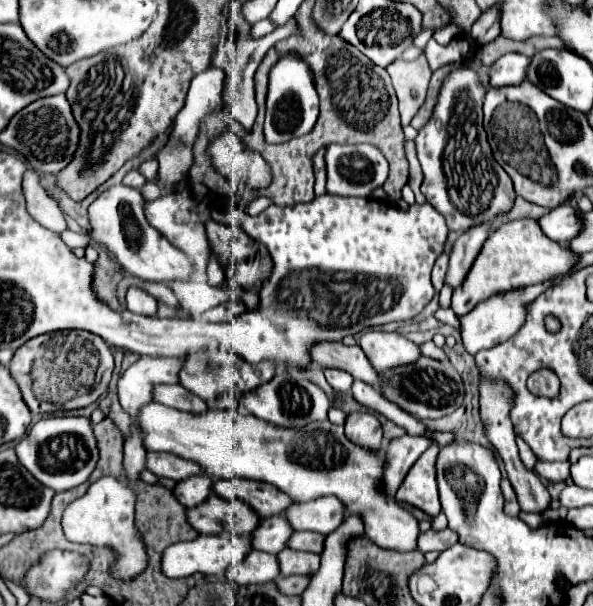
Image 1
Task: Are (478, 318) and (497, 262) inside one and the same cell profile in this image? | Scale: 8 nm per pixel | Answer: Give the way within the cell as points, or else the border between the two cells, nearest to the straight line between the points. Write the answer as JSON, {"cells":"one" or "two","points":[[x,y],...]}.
{"cells":"two","points":[[459,317],[465,316],[480,302],[488,300],[494,294],[523,288],[524,286],[549,283]]}

